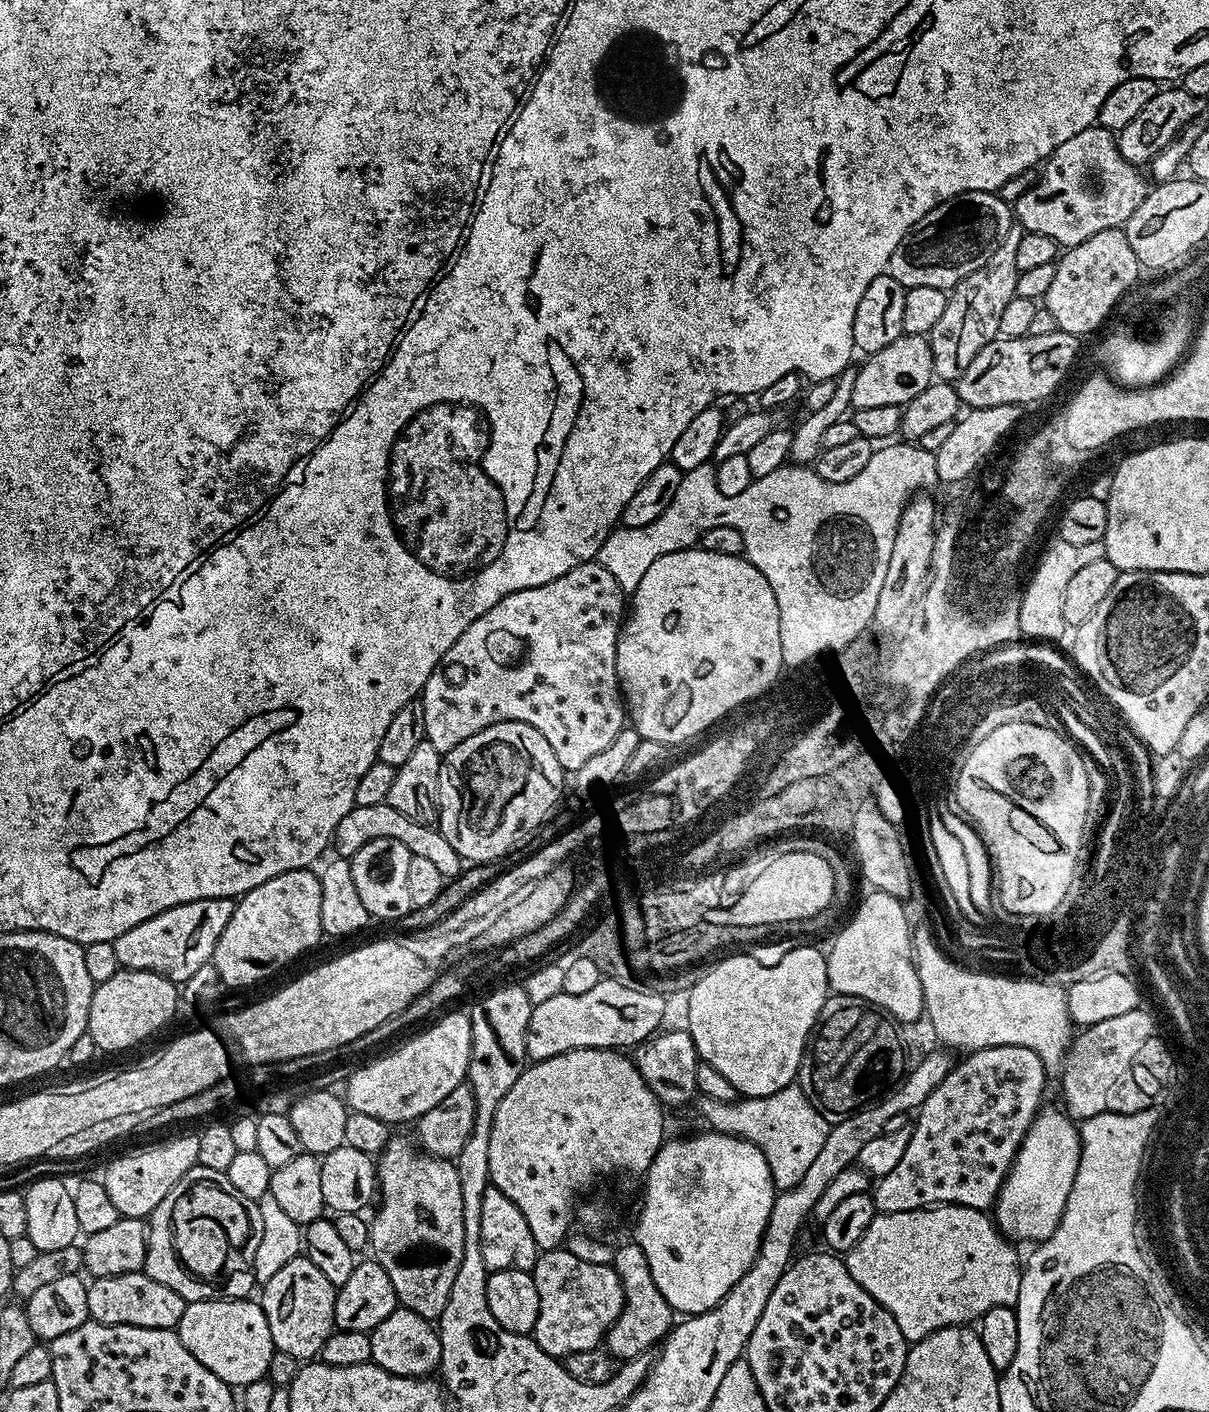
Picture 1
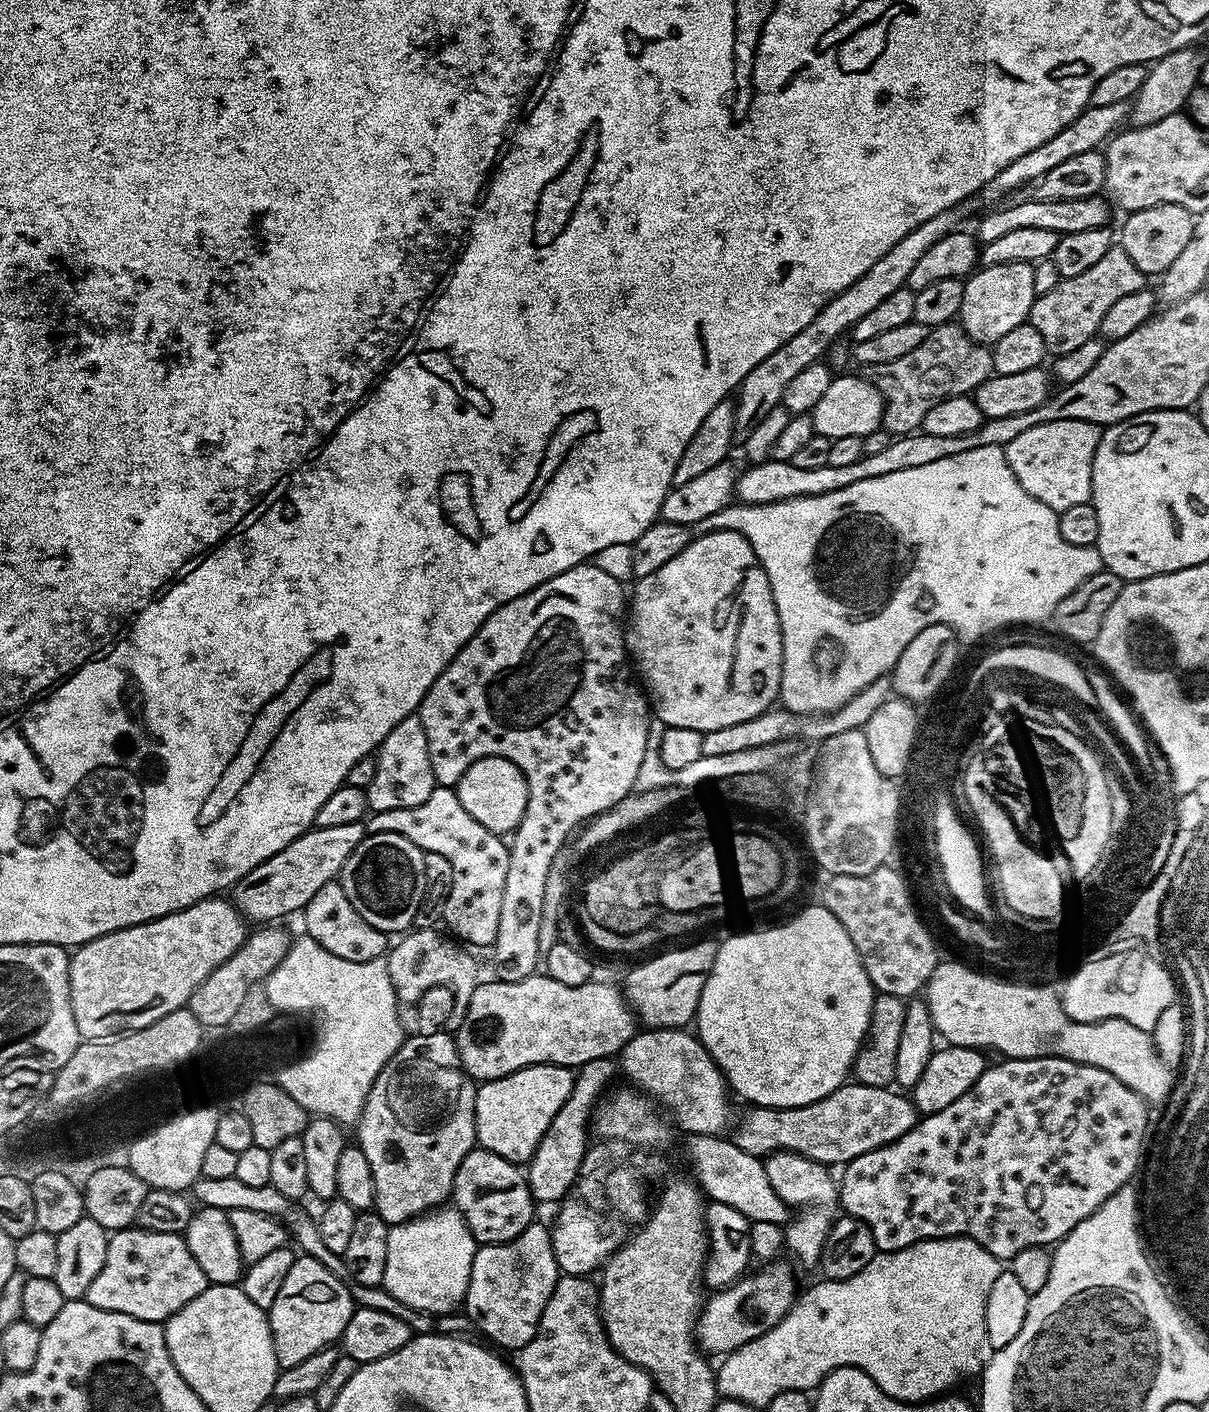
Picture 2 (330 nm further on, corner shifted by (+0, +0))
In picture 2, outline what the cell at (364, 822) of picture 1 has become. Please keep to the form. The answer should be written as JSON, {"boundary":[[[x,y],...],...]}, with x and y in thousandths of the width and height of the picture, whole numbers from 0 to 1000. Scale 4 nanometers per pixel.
{"boundary":[[[361,557],[349,568],[349,571],[339,571],[338,572],[330,572],[329,574],[316,574],[308,575],[303,581],[304,591],[309,591],[333,591],[333,593],[339,593],[342,599],[346,599],[351,603],[366,605],[369,610],[372,610],[372,616],[376,616],[376,625],[371,634],[371,637],[367,640],[366,654],[371,654],[370,659],[373,661],[378,666],[385,669],[391,669],[394,671],[406,672],[412,664],[412,650],[415,647],[415,630],[419,627],[419,616],[420,615],[420,608],[422,601],[417,598],[411,590],[402,588],[399,582],[395,582],[385,576],[382,568],[379,568],[379,562],[376,558]]]}

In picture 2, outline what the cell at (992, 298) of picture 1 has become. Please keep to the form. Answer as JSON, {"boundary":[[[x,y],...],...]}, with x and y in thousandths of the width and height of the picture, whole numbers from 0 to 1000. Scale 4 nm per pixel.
{"boundary":[[[791,228],[770,233],[766,242],[763,242],[763,245],[758,245],[757,248],[753,248],[753,251],[749,251],[747,254],[742,254],[739,256],[719,258],[716,261],[716,268],[725,275],[731,283],[730,302],[741,309],[749,309],[758,305],[764,300],[766,290],[776,288],[776,285],[782,282],[806,278],[808,273],[816,271],[820,266],[820,249],[815,244],[806,244]]]}

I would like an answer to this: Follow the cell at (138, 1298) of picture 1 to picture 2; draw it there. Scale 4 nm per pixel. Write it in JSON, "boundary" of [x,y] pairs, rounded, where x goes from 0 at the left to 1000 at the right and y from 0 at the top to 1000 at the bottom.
{"boundary":[[[107,868],[90,875],[88,894],[81,905],[74,908],[71,920],[74,925],[81,925],[81,928],[137,936],[173,911],[170,902],[167,902],[167,897],[164,897],[160,888],[157,888],[150,873],[137,874]]]}

